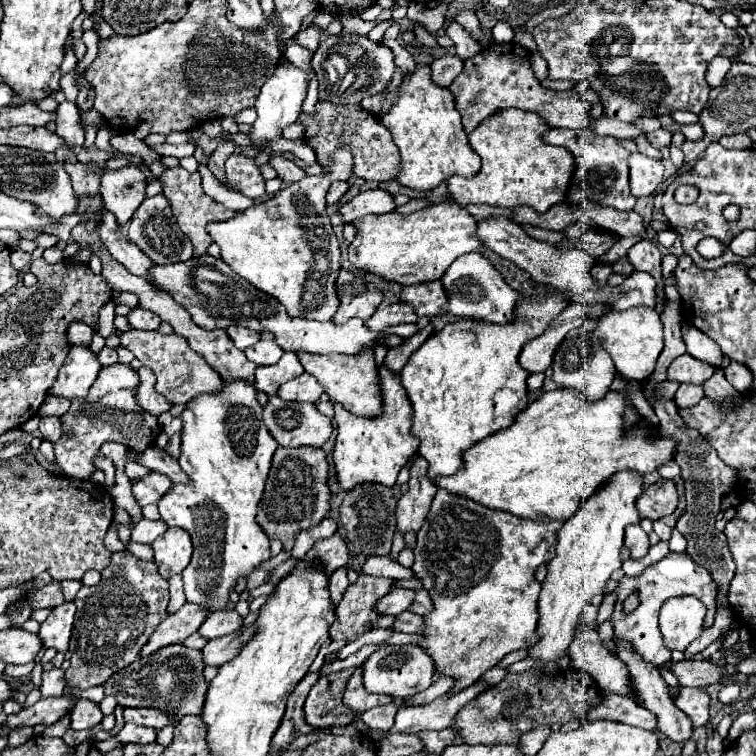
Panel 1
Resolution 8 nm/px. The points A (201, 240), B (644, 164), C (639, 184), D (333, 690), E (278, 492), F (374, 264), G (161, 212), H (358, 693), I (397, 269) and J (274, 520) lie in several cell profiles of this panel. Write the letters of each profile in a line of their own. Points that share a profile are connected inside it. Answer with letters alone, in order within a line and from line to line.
A
B C
D
E J
F I
G
H

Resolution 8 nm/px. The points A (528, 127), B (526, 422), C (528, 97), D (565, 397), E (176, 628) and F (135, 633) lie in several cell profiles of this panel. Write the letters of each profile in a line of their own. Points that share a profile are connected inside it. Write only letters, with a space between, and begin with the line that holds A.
A
B D
C
E
F

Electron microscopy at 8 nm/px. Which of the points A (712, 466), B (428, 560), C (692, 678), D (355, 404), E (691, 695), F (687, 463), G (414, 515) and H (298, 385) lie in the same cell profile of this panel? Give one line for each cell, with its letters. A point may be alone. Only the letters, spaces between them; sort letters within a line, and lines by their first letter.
A F
B
C
D
E
G
H

